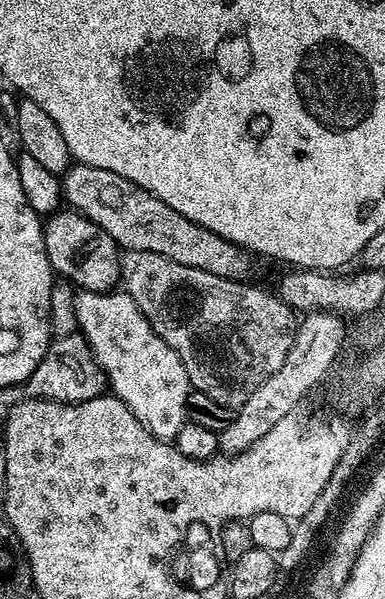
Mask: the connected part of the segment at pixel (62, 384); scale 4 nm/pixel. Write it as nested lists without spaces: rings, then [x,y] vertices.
[[[80,332],[50,340],[49,349],[43,355],[39,367],[31,371],[23,386],[24,396],[42,401],[58,401],[78,405],[87,399],[95,399],[106,392],[105,373],[94,359],[91,347]]]

